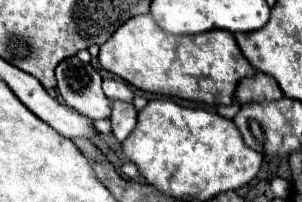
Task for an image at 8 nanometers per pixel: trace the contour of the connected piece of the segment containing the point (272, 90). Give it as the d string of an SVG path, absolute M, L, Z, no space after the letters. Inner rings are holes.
M257 73L251 79L243 79L235 91L235 101L243 103L261 103L285 97L277 85L277 81L265 73Z

